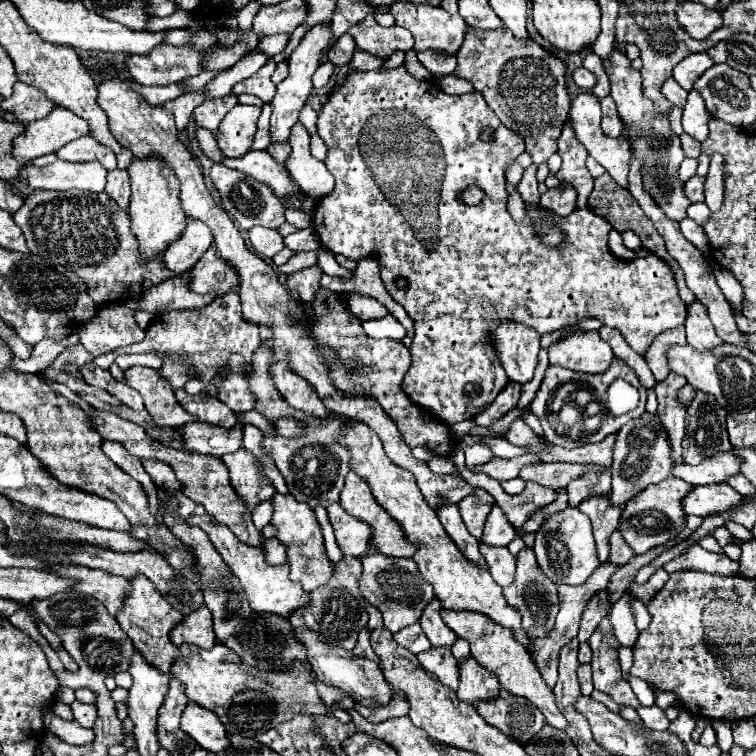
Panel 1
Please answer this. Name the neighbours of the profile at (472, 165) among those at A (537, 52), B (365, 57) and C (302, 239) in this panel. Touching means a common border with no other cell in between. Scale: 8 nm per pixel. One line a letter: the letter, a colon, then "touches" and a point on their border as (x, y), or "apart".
A: touches (500, 119)
B: touches (368, 70)
C: touches (317, 235)

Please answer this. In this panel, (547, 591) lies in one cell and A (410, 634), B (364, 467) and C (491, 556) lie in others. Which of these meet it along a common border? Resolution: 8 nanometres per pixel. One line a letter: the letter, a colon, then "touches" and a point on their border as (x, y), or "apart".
A: apart
B: touches (517, 611)
C: touches (514, 573)

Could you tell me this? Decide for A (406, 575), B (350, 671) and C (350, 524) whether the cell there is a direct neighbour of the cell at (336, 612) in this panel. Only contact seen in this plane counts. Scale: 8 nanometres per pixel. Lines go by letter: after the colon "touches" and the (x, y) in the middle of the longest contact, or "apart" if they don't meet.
A: touches (358, 579)
B: touches (322, 639)
C: touches (353, 556)

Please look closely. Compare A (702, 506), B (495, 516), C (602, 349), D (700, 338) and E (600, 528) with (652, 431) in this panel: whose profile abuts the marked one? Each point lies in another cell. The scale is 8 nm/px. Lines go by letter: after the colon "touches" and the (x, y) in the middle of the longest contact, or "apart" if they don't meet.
A: apart
B: apart
C: apart
D: apart
E: touches (613, 503)

